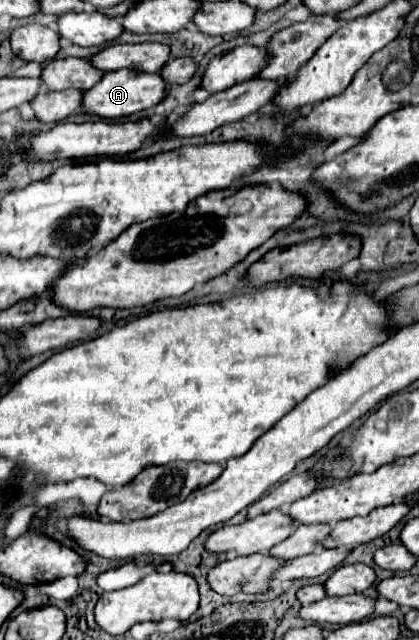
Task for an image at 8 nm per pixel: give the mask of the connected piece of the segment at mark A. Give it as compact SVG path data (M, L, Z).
M115 70L111 74L103 74L103 78L91 90L83 90L81 112L105 120L117 120L117 118L131 116L139 110L153 108L163 100L163 96L165 96L165 82L159 74L147 74L137 70Z

